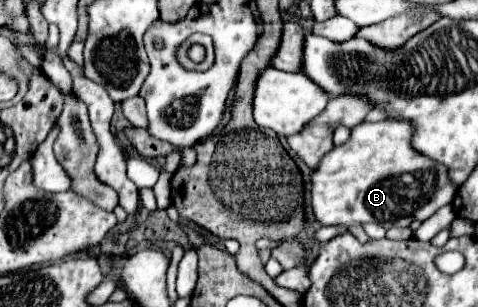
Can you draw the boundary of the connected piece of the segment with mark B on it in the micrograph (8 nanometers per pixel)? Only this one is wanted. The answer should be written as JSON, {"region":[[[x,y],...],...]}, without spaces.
{"region":[[[402,121],[354,127],[346,143],[322,157],[310,175],[310,183],[310,205],[320,225],[378,223],[386,229],[410,225],[415,231],[421,225],[419,221],[450,205],[456,195],[450,179],[446,179],[446,169],[410,147],[410,123]]]}

